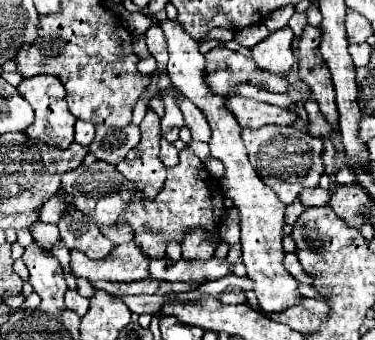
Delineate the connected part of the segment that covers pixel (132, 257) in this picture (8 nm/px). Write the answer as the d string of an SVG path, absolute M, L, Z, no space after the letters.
M128 241L114 245L110 251L110 257L104 259L90 259L82 251L70 251L70 269L74 271L74 277L84 277L88 281L96 279L106 279L106 281L138 281L148 277L148 257L134 245L134 241Z

